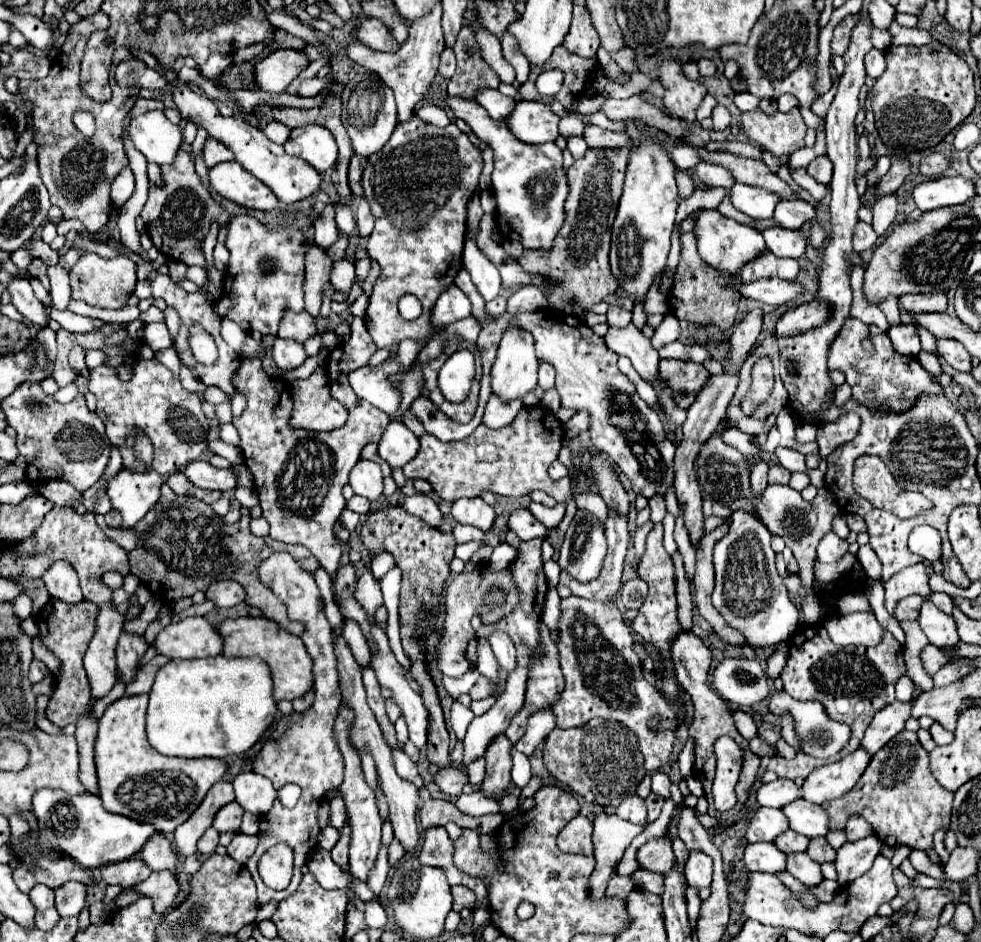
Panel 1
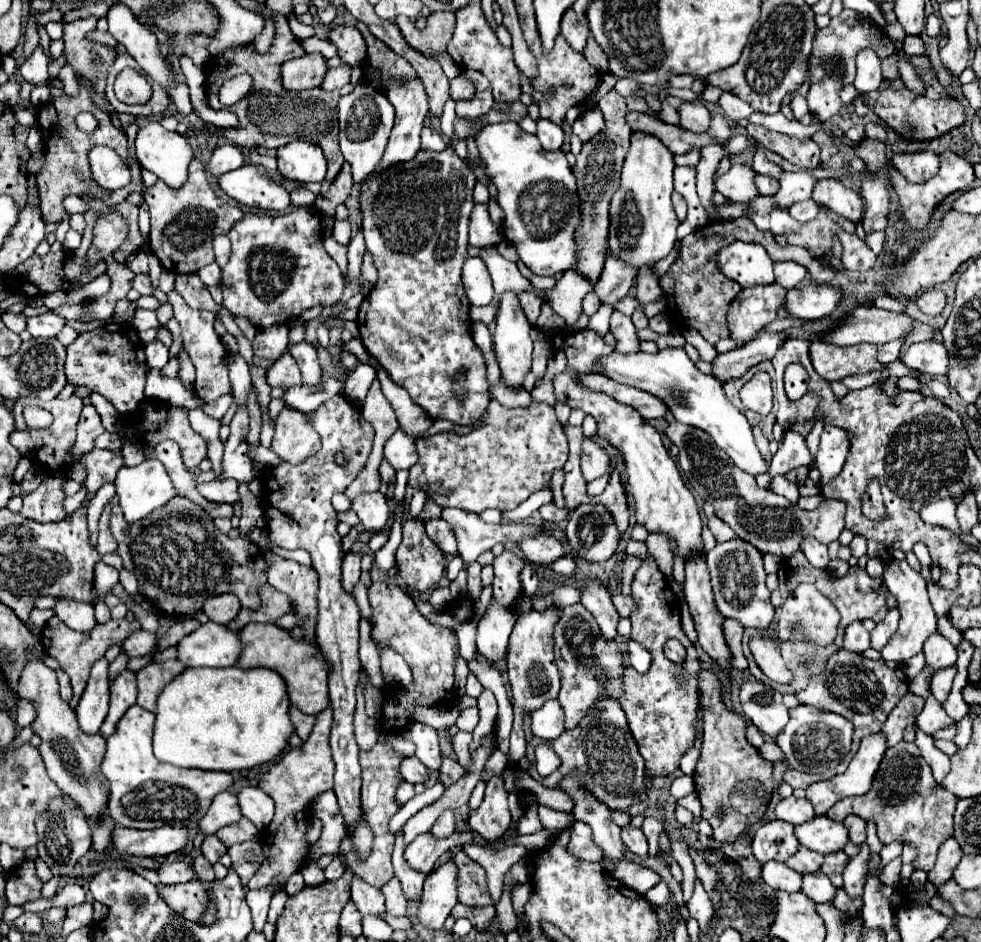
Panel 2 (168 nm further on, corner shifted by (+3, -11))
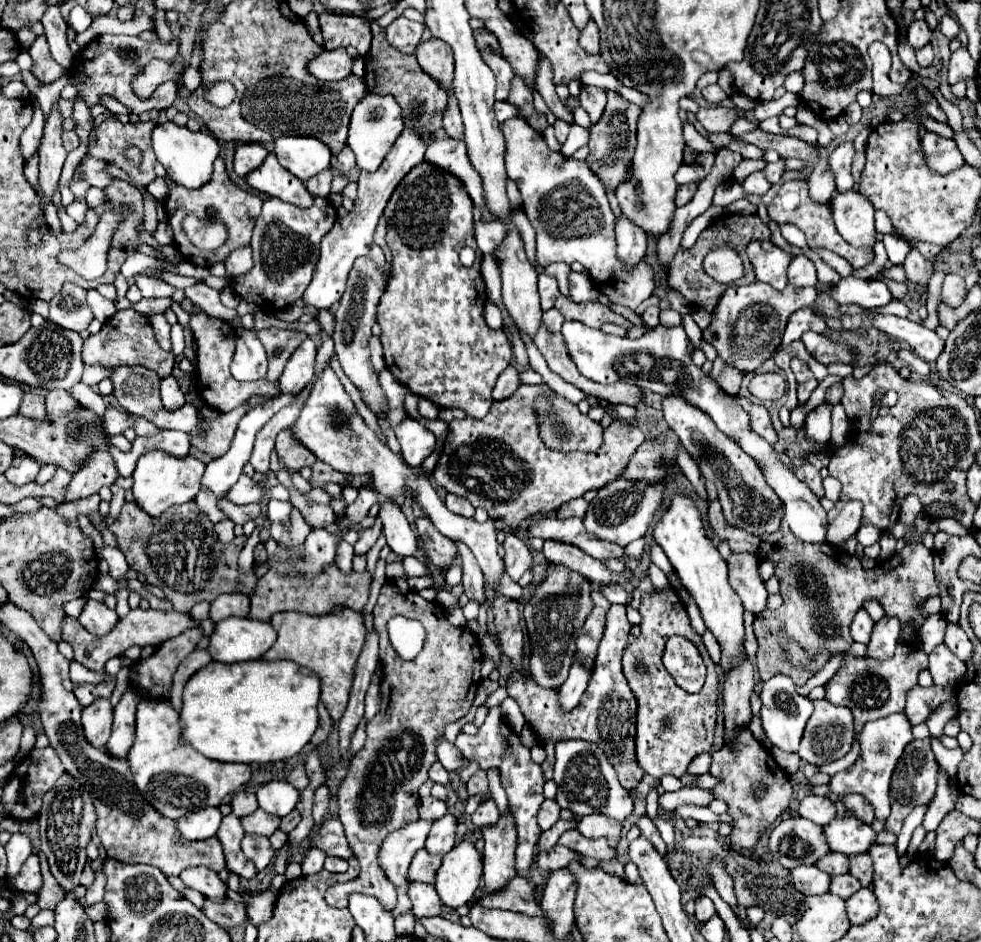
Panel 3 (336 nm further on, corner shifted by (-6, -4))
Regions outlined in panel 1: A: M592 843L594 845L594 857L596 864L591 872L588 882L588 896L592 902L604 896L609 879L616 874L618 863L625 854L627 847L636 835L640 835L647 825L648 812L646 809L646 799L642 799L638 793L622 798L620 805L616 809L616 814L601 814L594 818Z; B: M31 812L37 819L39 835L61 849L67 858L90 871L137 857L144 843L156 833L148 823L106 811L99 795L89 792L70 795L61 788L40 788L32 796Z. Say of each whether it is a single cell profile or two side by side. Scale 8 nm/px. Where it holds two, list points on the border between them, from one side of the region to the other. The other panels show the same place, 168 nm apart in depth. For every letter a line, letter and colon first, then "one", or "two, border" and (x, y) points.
A: two, border (615, 814), (630, 822), (643, 825)
B: one

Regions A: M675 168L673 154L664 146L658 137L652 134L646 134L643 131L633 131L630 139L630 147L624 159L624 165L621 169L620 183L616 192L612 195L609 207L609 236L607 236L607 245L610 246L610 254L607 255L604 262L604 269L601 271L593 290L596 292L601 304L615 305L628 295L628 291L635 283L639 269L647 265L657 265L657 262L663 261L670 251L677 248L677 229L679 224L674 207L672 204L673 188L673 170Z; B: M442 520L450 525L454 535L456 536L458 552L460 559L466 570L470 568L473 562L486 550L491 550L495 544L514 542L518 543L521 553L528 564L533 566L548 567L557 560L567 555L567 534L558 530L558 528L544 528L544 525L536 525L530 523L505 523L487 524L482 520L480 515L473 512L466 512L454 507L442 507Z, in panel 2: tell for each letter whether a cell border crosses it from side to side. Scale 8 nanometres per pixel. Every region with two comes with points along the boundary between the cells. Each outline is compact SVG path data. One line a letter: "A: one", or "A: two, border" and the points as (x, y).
A: two, border (610, 253), (617, 255), (638, 269)
B: two, border (518, 543), (526, 537), (544, 534), (555, 538), (565, 546)

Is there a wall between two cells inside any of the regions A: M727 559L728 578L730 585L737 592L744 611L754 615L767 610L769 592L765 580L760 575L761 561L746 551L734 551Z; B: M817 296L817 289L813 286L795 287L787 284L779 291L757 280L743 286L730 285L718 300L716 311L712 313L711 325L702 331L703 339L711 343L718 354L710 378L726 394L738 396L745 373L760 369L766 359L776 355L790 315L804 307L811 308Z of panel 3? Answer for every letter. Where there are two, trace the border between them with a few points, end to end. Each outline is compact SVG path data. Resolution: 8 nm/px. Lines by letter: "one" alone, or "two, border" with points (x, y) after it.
A: one
B: two, border (718, 357), (720, 356), (730, 365), (745, 372)

